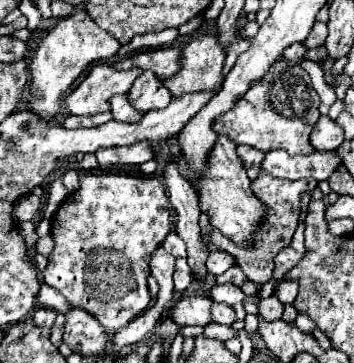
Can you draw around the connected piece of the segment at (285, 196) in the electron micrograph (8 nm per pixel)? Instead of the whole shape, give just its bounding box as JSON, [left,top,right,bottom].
[209,170,317,284]

